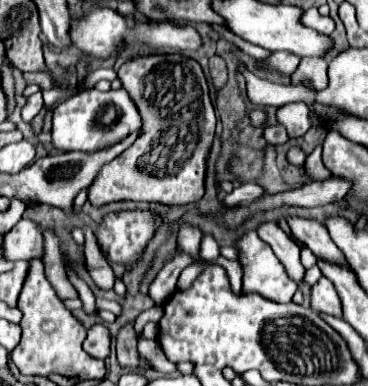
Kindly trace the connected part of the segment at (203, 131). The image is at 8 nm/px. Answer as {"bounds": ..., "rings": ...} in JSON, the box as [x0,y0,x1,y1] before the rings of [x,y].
{"bounds":[88,54,216,206],"rings":[[[178,54],[140,56],[120,66],[118,80],[136,104],[142,128],[130,148],[102,166],[88,190],[88,200],[94,206],[114,200],[162,204],[198,202],[204,196],[206,160],[216,128],[214,106],[200,64]]]}

